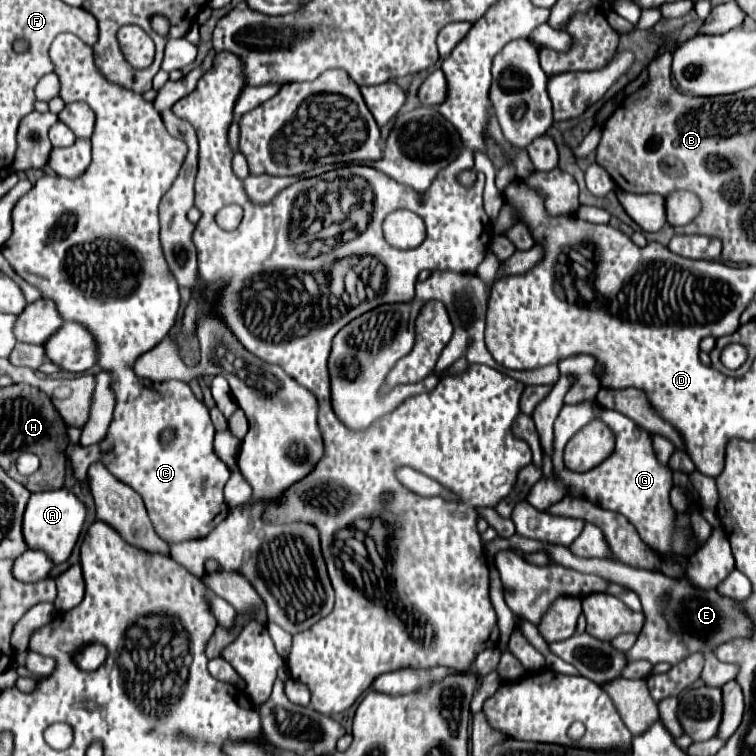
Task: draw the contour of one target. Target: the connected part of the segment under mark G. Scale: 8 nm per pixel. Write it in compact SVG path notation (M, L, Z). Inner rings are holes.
M585 400L579 404L565 404L555 420L555 444L553 444L553 466L559 480L541 478L527 494L527 502L539 510L547 510L555 502L559 502L567 492L575 492L579 496L585 496L587 500L593 500L601 508L613 510L617 514L623 514L639 532L641 540L653 548L659 556L671 554L669 548L669 524L673 524L675 510L669 504L669 490L673 488L673 472L663 466L655 452L651 436L637 426L633 420L623 416L621 412L607 410L597 404L597 400ZM593 420L601 420L607 424L615 434L615 450L613 454L603 460L599 466L591 468L589 472L571 472L563 464L563 448L571 436L575 436L583 426L587 426Z

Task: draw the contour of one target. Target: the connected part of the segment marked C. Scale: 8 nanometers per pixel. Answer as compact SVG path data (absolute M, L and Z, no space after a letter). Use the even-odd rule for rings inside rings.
M59 34L53 44L51 44L51 60L55 64L55 74L59 76L61 80L61 98L65 104L69 102L85 102L91 106L91 110L95 112L97 116L97 122L95 122L95 132L93 132L93 160L89 164L89 168L85 170L85 176L79 176L77 180L65 180L65 178L59 178L59 176L43 176L35 182L35 186L17 202L17 206L13 208L13 234L11 238L3 244L3 256L9 260L9 264L13 264L13 270L19 272L21 278L29 280L29 284L37 284L37 288L41 288L45 292L45 298L53 298L53 302L57 304L57 310L61 312L61 316L65 316L65 320L75 320L79 324L85 324L93 336L97 336L97 342L101 344L101 362L99 366L107 372L113 374L113 390L117 394L117 404L115 404L115 412L113 412L113 422L109 426L109 432L107 432L107 438L95 446L75 446L75 444L69 444L69 458L73 462L73 470L75 470L75 476L81 478L81 481L88 481L87 470L89 464L93 462L103 462L109 472L113 472L115 478L119 478L121 482L125 482L127 486L133 486L133 490L143 498L145 502L145 508L149 512L149 518L155 526L155 532L165 540L173 540L173 542L183 542L183 540L191 540L191 538L205 538L211 530L217 528L217 524L223 520L221 514L229 514L229 508L225 504L225 498L223 498L223 488L229 480L229 468L215 456L213 452L213 436L215 436L215 430L213 430L213 424L211 424L211 418L209 418L209 410L207 406L197 400L191 392L191 388L187 384L181 384L181 381L171 380L167 382L155 382L154 384L143 384L143 380L139 380L135 374L133 374L133 362L137 360L137 356L145 354L147 350L155 348L171 330L171 326L175 324L175 318L177 318L177 310L179 310L179 284L175 280L175 276L171 274L167 262L165 262L165 256L163 256L163 250L161 250L161 242L159 242L159 202L161 198L165 196L165 192L173 186L175 178L179 176L179 170L185 162L185 156L187 156L187 144L179 138L173 138L163 120L161 120L161 114L153 108L151 102L147 102L141 94L135 94L135 92L129 92L125 88L115 88L115 84L109 84L95 68L93 64L93 50L83 44L81 40L77 40L77 36L73 34ZM173 428L173 438L169 442L163 442L159 440L159 434L163 434L163 430L169 430Z

